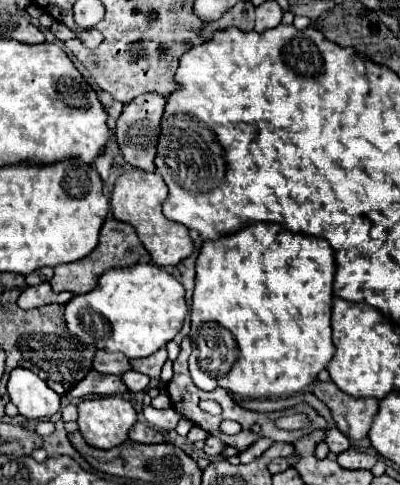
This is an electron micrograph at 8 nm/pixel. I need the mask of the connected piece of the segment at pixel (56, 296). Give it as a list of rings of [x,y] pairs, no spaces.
[[[40,283],[34,287],[26,287],[18,299],[18,305],[24,309],[36,309],[42,305],[50,305],[50,303],[68,303],[74,295],[72,293],[54,293],[50,283]]]

